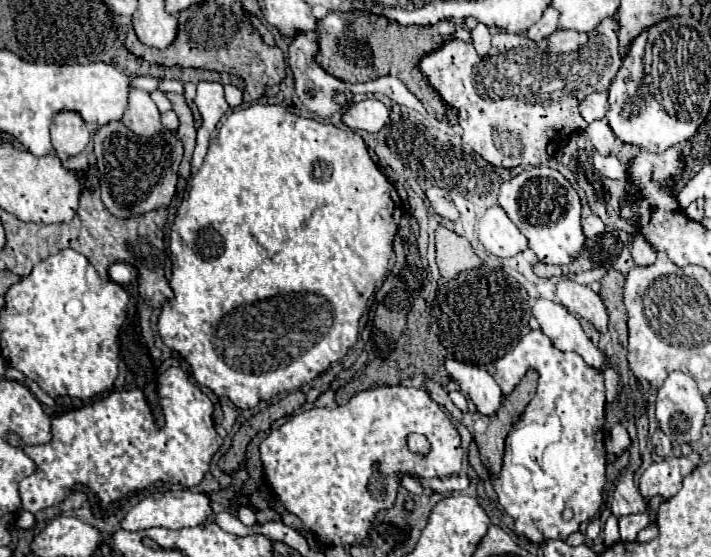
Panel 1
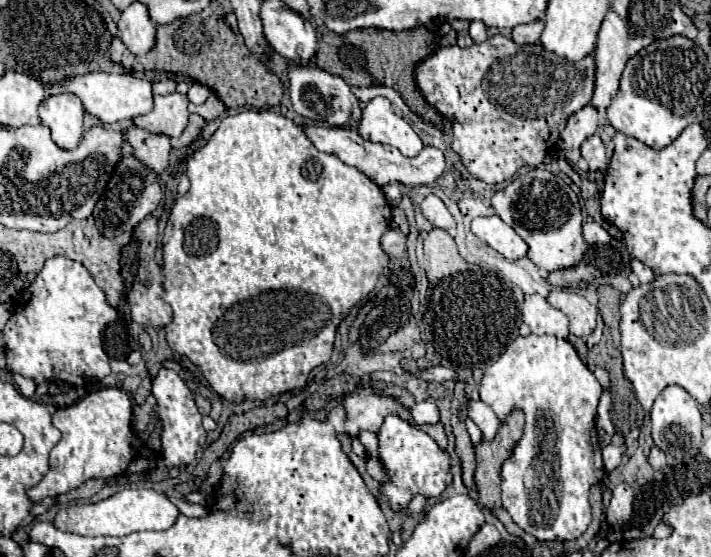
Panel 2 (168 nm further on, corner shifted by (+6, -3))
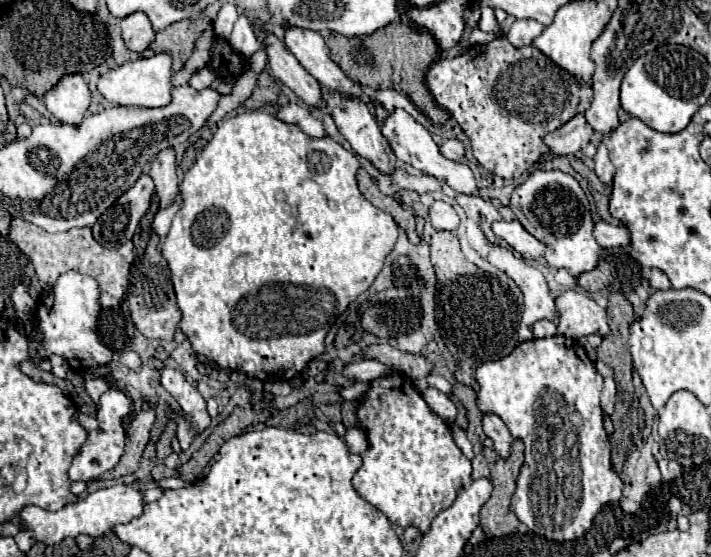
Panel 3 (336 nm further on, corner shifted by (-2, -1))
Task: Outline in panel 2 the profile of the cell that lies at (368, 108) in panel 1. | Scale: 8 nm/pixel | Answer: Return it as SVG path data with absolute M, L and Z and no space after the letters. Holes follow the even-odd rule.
M384 97L372 99L362 109L358 133L372 143L388 143L396 147L404 157L416 157L424 149L416 131L392 109L392 103L388 103Z

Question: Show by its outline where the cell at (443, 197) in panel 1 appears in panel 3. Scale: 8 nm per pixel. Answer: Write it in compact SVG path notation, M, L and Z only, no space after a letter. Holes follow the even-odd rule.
M434 201L430 207L430 223L434 229L446 229L446 231L456 231L458 229L458 215L454 207L446 201Z

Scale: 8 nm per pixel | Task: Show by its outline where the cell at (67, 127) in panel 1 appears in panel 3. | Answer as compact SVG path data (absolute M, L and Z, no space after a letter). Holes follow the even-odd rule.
M78 73L62 77L58 85L44 95L44 105L64 125L80 127L90 107L90 91L84 77Z

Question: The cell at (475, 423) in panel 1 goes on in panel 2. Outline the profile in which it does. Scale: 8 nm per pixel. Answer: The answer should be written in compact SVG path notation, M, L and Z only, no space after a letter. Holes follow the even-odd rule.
M522 411L510 413L510 417L500 425L500 431L494 441L482 441L476 445L476 473L474 481L478 487L478 501L486 509L502 507L500 501L500 469L504 459L512 455L516 443L522 437L524 415Z

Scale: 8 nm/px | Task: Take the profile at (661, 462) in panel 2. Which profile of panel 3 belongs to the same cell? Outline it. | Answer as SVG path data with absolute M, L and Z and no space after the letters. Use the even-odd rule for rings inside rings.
M660 459L658 465L660 465L660 471L662 471L662 479L664 479L664 481L672 481L672 479L676 479L676 477L682 473L682 467L680 467L676 461Z

